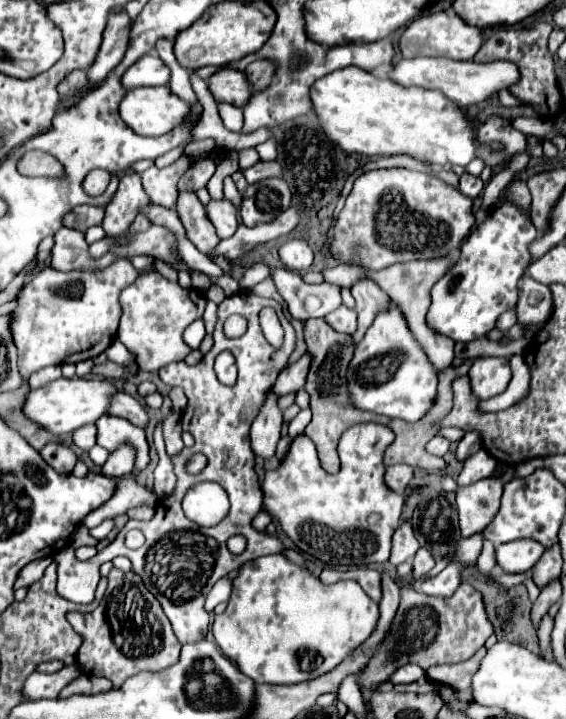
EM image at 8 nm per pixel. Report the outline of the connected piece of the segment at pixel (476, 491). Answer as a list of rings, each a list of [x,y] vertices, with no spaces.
[[[511,473],[499,479],[481,479],[469,487],[457,489],[457,509],[459,509],[459,529],[463,537],[479,533],[483,525],[495,519],[499,511],[499,499],[503,493],[503,483],[509,481]]]

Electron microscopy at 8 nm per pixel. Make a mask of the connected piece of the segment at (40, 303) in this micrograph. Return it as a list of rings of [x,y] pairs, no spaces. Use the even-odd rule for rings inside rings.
[[[119,261],[95,275],[79,271],[57,273],[51,267],[33,275],[17,295],[19,307],[13,311],[15,323],[11,323],[23,379],[49,365],[79,363],[103,353],[117,337],[121,319],[119,293],[137,275],[139,271],[129,261]]]

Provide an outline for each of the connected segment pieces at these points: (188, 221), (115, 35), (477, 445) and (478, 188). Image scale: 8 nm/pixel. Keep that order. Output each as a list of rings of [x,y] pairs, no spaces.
[[[179,191],[179,199],[177,199],[177,213],[179,219],[187,231],[187,239],[205,255],[209,255],[227,275],[231,273],[231,263],[225,257],[217,257],[213,255],[217,243],[221,241],[211,225],[211,221],[205,215],[205,207],[201,205],[201,201],[197,199],[197,195],[193,191]]]
[[[121,11],[117,15],[109,15],[101,49],[95,57],[95,63],[87,69],[89,83],[75,91],[75,99],[81,99],[83,95],[87,95],[123,59],[123,55],[127,51],[127,43],[129,43],[129,29],[131,29],[131,19],[125,11]]]
[[[467,431],[465,437],[459,441],[457,447],[457,459],[465,461],[467,457],[471,457],[473,453],[477,453],[483,447],[483,439],[479,435],[479,431]]]
[[[463,173],[461,175],[461,183],[459,183],[459,191],[463,193],[463,195],[467,195],[467,197],[471,197],[471,199],[475,199],[481,191],[485,189],[485,183],[481,181],[481,177],[475,177],[475,175],[471,175],[471,173]]]

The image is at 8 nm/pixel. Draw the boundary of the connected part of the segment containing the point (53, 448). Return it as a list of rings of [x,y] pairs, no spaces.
[[[49,443],[47,447],[41,449],[41,455],[59,473],[71,473],[77,463],[77,455],[69,447],[59,443]]]

